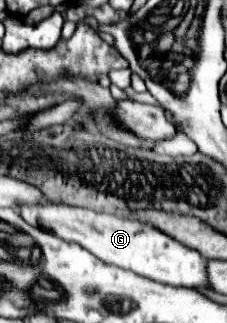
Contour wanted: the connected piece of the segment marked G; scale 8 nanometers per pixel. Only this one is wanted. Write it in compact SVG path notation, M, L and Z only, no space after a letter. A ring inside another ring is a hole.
M48 202L48 206L24 206L24 210L20 210L20 216L32 226L44 226L46 230L60 236L62 240L80 244L82 248L86 248L106 264L132 270L144 278L170 284L170 286L210 290L208 270L206 270L208 260L202 258L200 252L170 238L150 222L114 216L114 214L112 216L100 214L94 210L54 204L54 202Z

